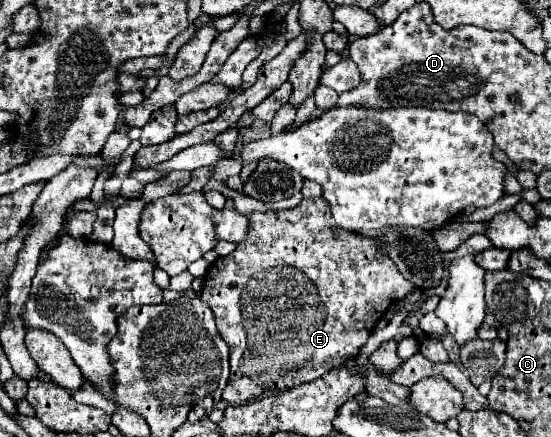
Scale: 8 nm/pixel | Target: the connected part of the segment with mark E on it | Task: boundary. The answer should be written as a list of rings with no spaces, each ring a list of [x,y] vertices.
[[[323,197],[303,199],[297,207],[289,209],[289,211],[267,211],[267,213],[255,211],[255,213],[249,215],[249,223],[251,223],[249,237],[245,241],[241,241],[235,247],[233,253],[225,255],[225,257],[219,257],[209,267],[209,271],[205,275],[205,281],[203,281],[203,289],[201,289],[201,301],[211,307],[213,315],[215,315],[215,321],[217,321],[217,329],[219,329],[223,341],[229,345],[229,351],[231,351],[231,375],[229,375],[229,383],[223,391],[223,403],[229,403],[229,405],[247,403],[251,399],[261,397],[261,393],[279,393],[279,391],[297,387],[301,383],[309,383],[309,381],[319,379],[329,369],[341,365],[347,357],[357,355],[359,349],[367,343],[367,339],[371,335],[371,329],[385,315],[385,311],[389,307],[393,307],[395,303],[399,303],[409,293],[417,291],[417,287],[401,275],[401,271],[389,259],[389,255],[383,253],[377,247],[375,237],[363,237],[359,233],[345,231],[345,229],[333,225],[333,217],[329,213],[329,203]]]

